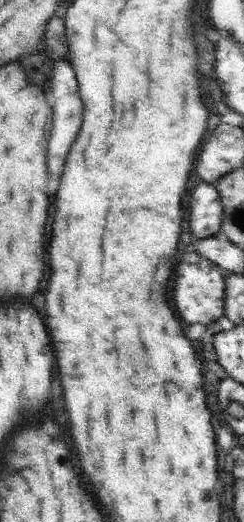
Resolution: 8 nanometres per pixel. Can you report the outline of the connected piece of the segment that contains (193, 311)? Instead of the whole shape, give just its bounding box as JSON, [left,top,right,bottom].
[174,253,228,325]

